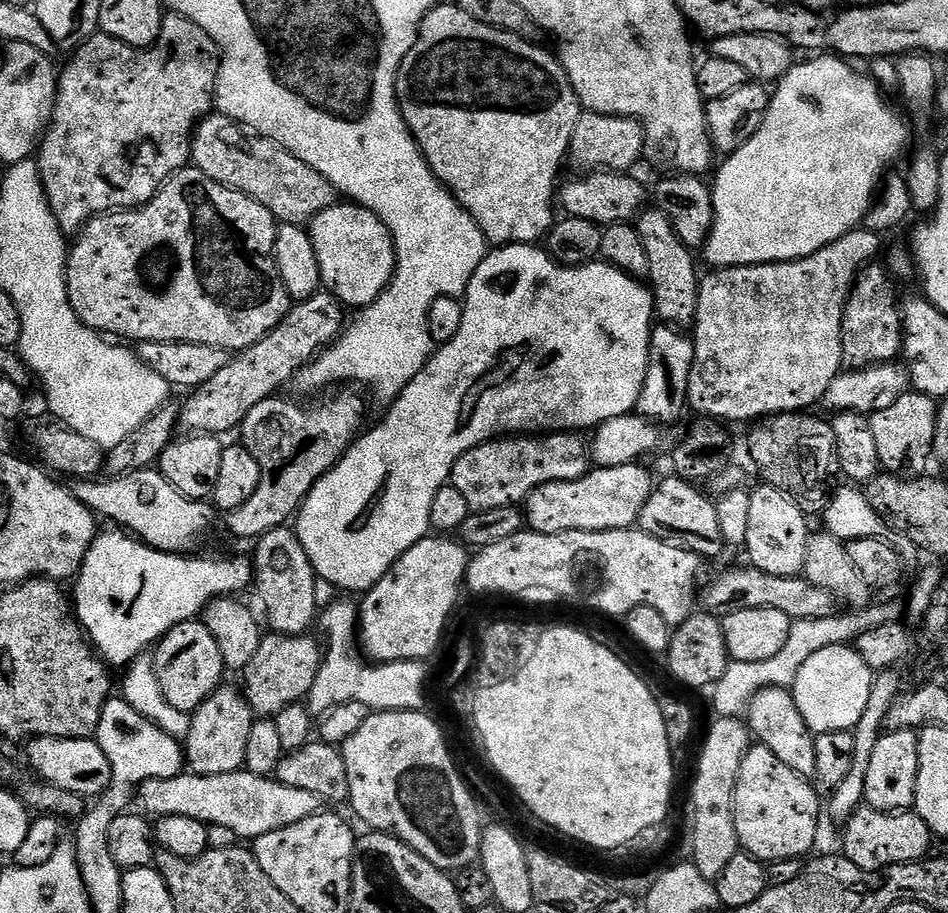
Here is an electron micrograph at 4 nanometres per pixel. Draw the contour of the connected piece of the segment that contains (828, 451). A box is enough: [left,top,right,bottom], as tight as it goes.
[748,411,837,514]

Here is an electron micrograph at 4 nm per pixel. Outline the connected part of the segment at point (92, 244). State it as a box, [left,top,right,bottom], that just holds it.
[68,166,293,354]

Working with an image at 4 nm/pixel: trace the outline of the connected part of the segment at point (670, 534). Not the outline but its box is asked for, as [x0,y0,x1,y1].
[638,474,726,558]

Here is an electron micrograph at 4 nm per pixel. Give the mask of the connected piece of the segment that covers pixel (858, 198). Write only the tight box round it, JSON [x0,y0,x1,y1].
[702,54,909,269]

